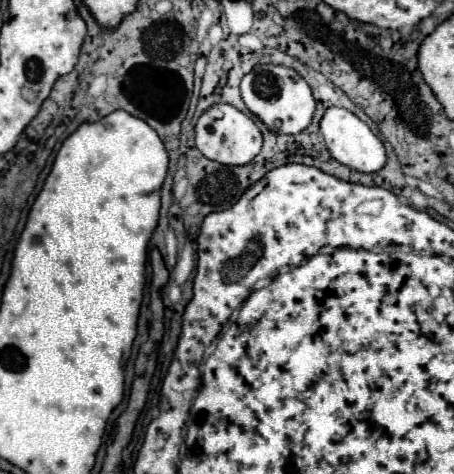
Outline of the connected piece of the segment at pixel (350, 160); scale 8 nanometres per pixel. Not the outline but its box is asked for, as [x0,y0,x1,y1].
[320,108,386,174]

